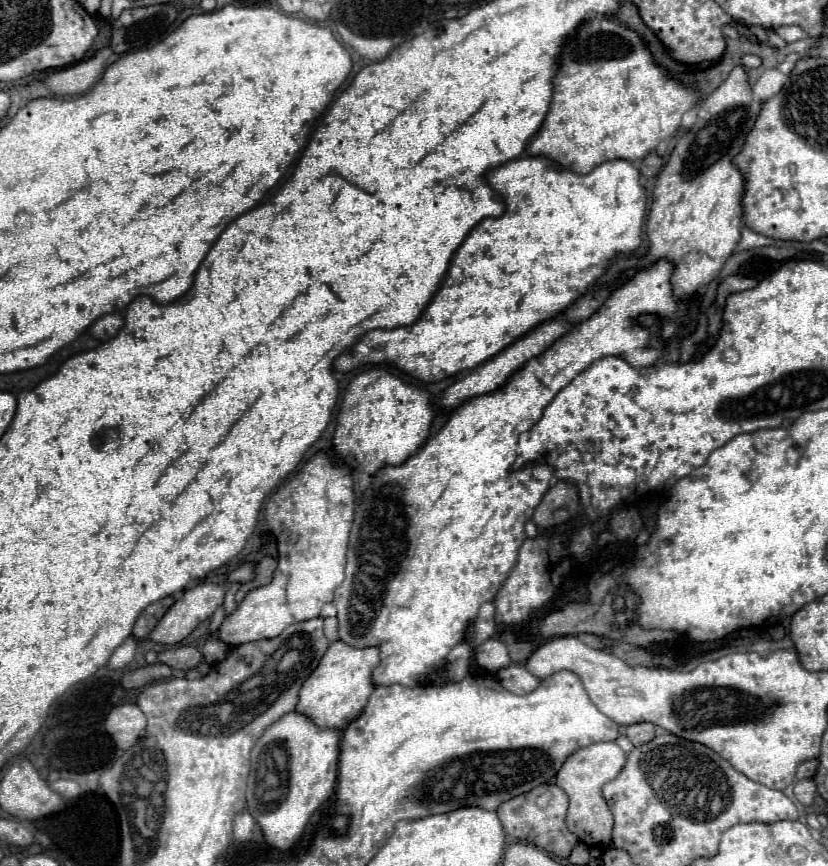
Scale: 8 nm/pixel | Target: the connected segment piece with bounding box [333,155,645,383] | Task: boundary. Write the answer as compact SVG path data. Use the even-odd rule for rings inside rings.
M519 157L515 161L507 161L501 167L491 169L491 173L487 173L487 183L491 185L491 189L495 189L503 199L505 199L505 213L501 217L489 217L483 219L479 225L475 225L475 229L471 229L471 233L465 237L463 245L455 251L451 265L447 269L447 275L441 283L441 287L437 289L437 293L433 295L433 301L425 307L423 315L407 327L397 327L397 329L375 329L369 331L365 335L359 337L359 341L345 353L341 353L335 363L333 369L335 371L353 371L359 365L393 365L397 369L401 369L403 373L421 379L425 383L433 383L433 381L441 381L445 377L453 377L465 369L473 369L477 365L481 365L483 361L491 359L493 355L497 355L499 351L503 351L507 345L511 345L515 339L523 337L527 331L531 331L533 327L537 327L541 321L547 321L551 317L555 317L557 313L561 313L563 309L567 309L569 305L575 303L575 299L579 299L607 269L609 259L615 257L617 253L629 253L633 249L637 249L641 245L641 225L643 225L643 217L645 217L645 189L639 183L639 169L633 167L631 161L623 161L623 159L613 159L613 161L605 161L603 165L595 167L591 173L587 175L575 175L571 171L561 169L557 163L543 159L543 157Z

